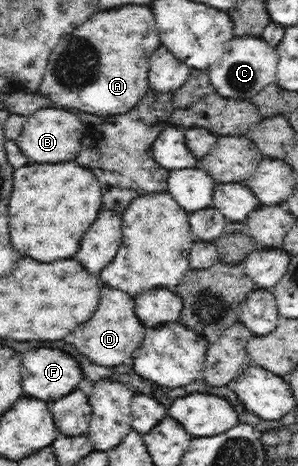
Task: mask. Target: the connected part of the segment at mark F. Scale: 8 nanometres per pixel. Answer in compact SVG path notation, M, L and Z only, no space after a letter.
M31 349L21 363L23 391L43 401L69 395L83 379L79 363L61 349Z

